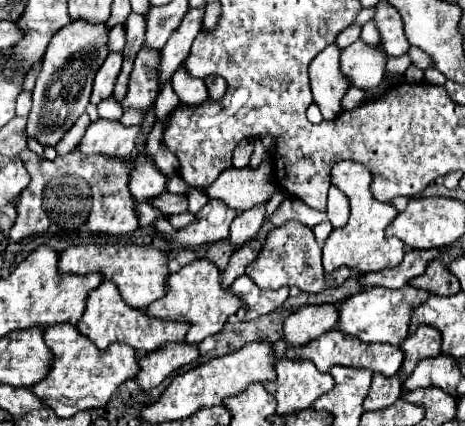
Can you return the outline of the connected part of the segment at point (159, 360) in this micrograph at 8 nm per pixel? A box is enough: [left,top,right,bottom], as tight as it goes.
[135,342,199,390]

